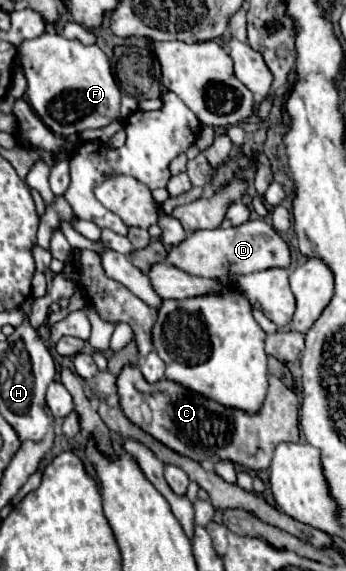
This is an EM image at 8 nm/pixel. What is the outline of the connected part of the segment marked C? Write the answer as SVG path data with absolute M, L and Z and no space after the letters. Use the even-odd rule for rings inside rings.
M128 363L116 377L120 407L124 415L142 431L152 435L156 441L176 451L182 457L204 463L232 461L242 469L262 471L268 469L272 451L282 441L298 441L298 397L292 389L288 389L278 377L270 375L268 395L262 407L256 413L240 411L234 407L224 407L206 395L196 391L188 391L188 387L180 387L180 383L172 383L170 379L162 379L160 383L150 385L148 391L140 391L136 387L136 365Z

